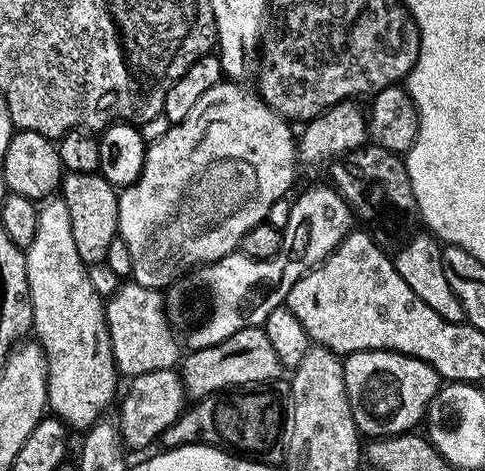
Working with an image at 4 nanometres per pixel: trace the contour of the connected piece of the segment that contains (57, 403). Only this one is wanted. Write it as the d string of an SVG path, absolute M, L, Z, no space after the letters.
M55 200L42 203L35 239L25 250L31 320L34 333L39 333L38 345L42 346L47 358L47 400L50 409L68 427L90 428L100 421L102 414L99 413L110 404L115 394L117 367L111 351L111 335L107 331L105 302L90 283L81 256L77 256L77 244L73 244L73 228L69 224L69 208L62 200L51 201Z

